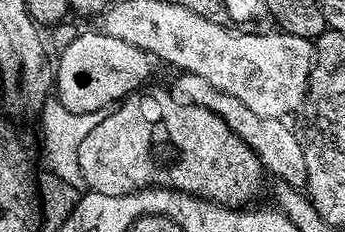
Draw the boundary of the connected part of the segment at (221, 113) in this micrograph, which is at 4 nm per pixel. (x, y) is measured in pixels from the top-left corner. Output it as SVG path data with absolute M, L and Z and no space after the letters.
M182 73L178 77L179 92L177 98L183 104L192 104L193 106L201 106L205 110L209 110L213 114L217 114L229 126L229 130L233 130L233 134L237 134L237 138L241 138L253 150L253 154L257 154L257 158L262 161L264 169L268 173L271 172L277 176L286 187L296 190L302 189L307 182L305 174L305 154L299 145L299 137L296 129L291 128L286 119L278 120L277 118L261 118L261 114L256 114L254 110L249 110L249 106L245 106L245 102L233 98L224 92L218 92L212 88L209 82L205 82L205 78L201 78L197 74Z

